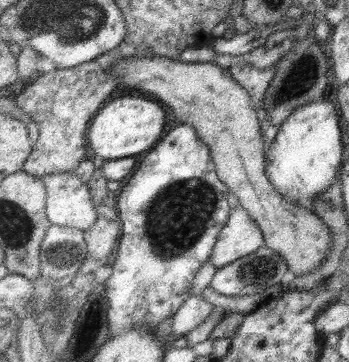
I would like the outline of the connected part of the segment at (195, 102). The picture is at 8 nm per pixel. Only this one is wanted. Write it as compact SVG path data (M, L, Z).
M129 56L125 60L111 64L109 73L113 77L117 77L117 84L121 84L121 86L131 86L131 88L150 92L157 100L161 100L163 104L169 106L180 123L189 124L195 128L199 140L208 145L217 178L235 195L238 204L255 221L263 235L264 246L283 257L287 270L294 275L307 274L321 263L321 259L331 249L333 236L331 236L329 228L325 226L325 222L313 211L309 211L297 203L291 203L289 199L279 195L275 191L275 187L271 185L271 181L265 175L265 152L262 140L264 127L252 106L249 93L240 84L237 84L228 68L220 67L215 62L181 62L165 58L165 56L151 56L151 58Z

